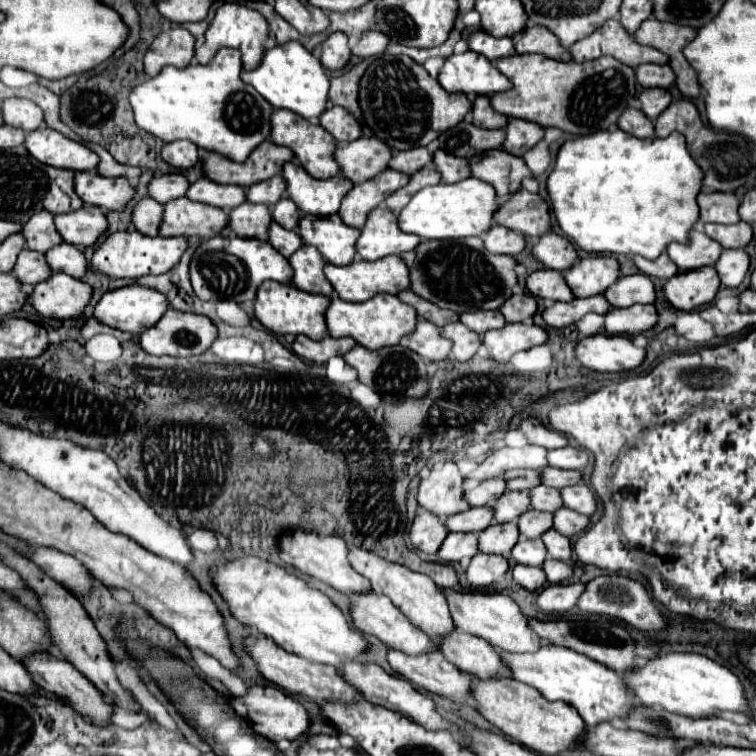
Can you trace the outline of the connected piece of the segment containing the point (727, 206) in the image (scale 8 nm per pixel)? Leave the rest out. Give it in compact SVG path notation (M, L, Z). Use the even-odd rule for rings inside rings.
M710 192L698 194L700 206L700 222L716 222L716 224L736 224L740 198L732 192Z

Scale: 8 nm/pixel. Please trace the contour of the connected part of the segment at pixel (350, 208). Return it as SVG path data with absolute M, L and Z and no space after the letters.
M386 168L378 176L362 182L362 184L356 184L342 200L342 206L338 212L342 222L352 228L362 228L366 214L372 208L376 208L386 196L390 196L392 192L402 188L406 182L408 182L406 174Z

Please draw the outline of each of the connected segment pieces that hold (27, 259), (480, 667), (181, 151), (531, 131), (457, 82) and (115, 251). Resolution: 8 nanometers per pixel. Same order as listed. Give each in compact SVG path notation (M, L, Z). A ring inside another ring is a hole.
M24 248L18 254L18 260L12 268L12 276L22 284L24 282L26 284L38 284L38 282L46 280L50 274L52 274L52 270L48 268L44 256L40 252L34 252L28 248Z
M454 630L450 636L440 640L440 652L452 664L462 668L462 672L470 672L480 680L512 678L510 666L502 660L498 650L478 636Z
M174 140L162 146L162 158L178 168L178 170L186 170L192 168L198 162L198 148L196 144L192 144L190 140Z
M510 118L506 128L506 138L504 138L504 144L502 144L502 150L514 154L514 156L522 156L526 150L530 150L536 142L542 140L542 134L544 134L544 128L534 124L534 122L528 122L528 120L520 120L520 118Z
M472 50L448 56L440 68L438 82L448 92L464 94L494 94L512 88L512 82L486 56Z
M114 232L104 238L98 250L92 256L92 268L108 278L140 278L146 274L164 274L168 272L186 250L186 238L164 238L164 236L146 236L140 232Z

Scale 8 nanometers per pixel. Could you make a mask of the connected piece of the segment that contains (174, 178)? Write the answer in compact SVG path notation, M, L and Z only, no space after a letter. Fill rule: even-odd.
M178 172L154 176L154 178L148 182L148 194L150 194L156 202L160 202L160 204L184 196L186 190L188 190L188 180L186 180L182 174L178 174Z

